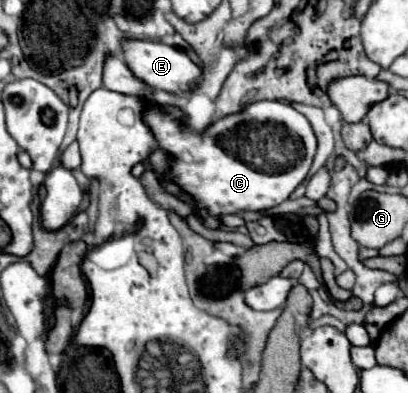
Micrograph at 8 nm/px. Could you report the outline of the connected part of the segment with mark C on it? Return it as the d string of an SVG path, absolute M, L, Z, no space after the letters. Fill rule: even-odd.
M113 54L105 60L103 86L143 102L145 124L153 132L159 148L171 156L163 178L175 182L191 196L195 216L207 228L221 228L221 216L225 214L239 214L245 210L261 212L279 206L305 180L311 168L317 138L309 120L287 102L253 102L241 112L213 122L203 132L195 132L177 106L161 104L153 98L153 90L133 76L121 54ZM183 152L193 156L191 162L183 160Z

